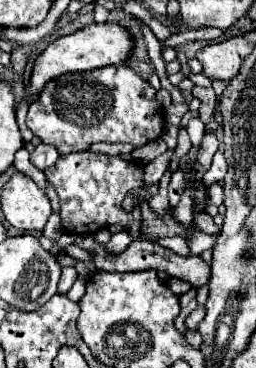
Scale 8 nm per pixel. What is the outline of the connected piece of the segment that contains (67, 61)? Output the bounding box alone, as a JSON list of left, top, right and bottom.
[30,21,134,95]

